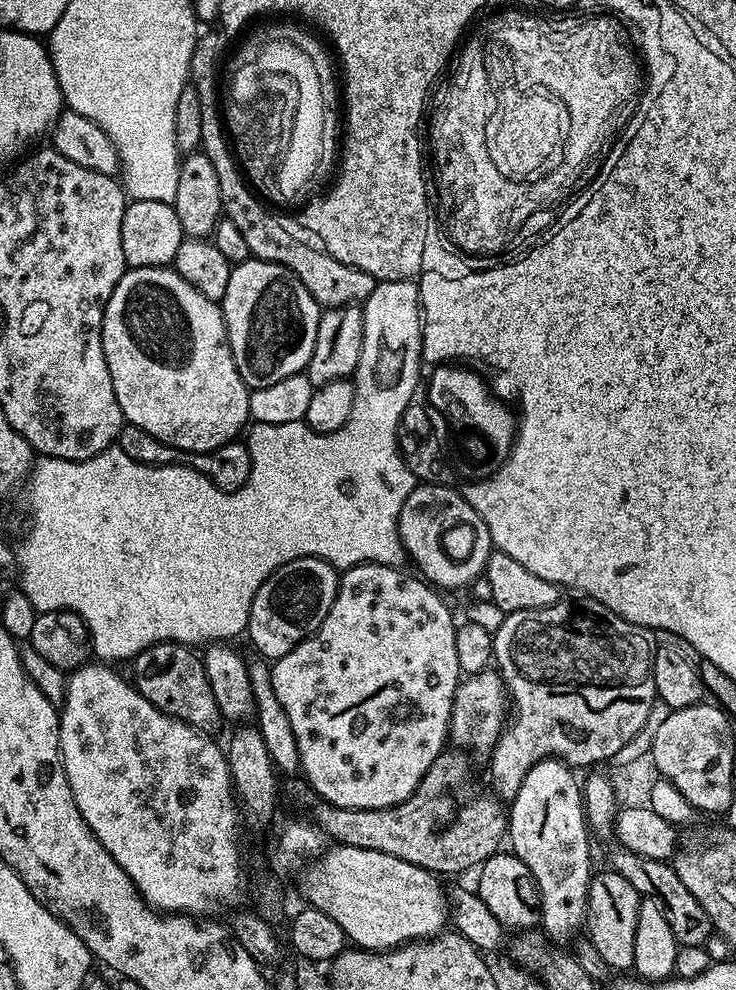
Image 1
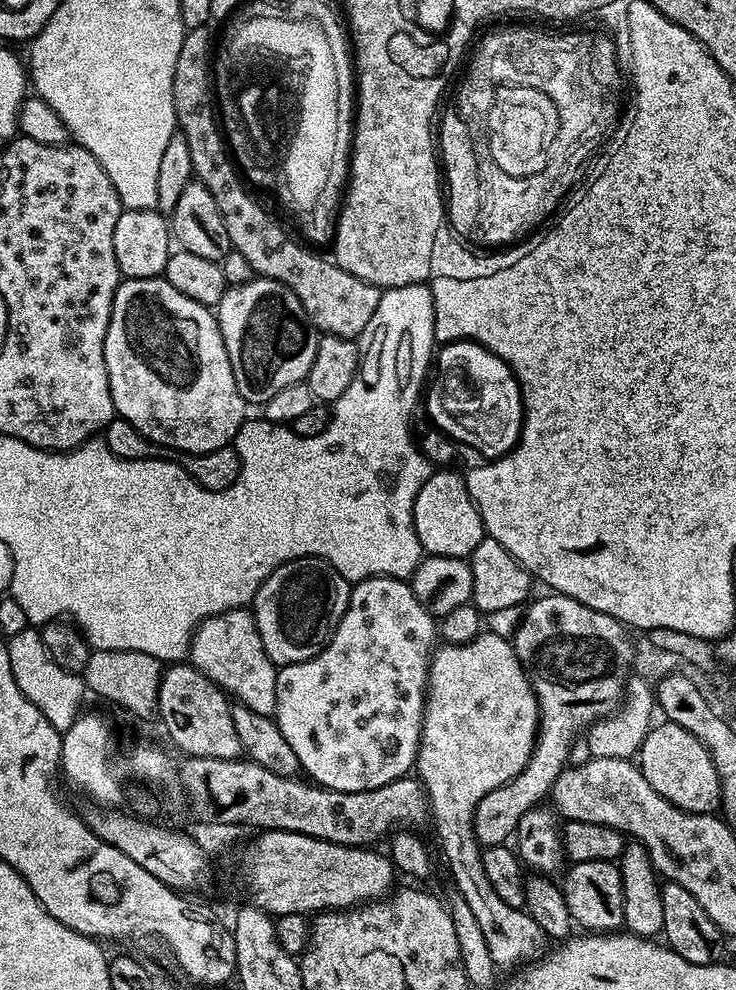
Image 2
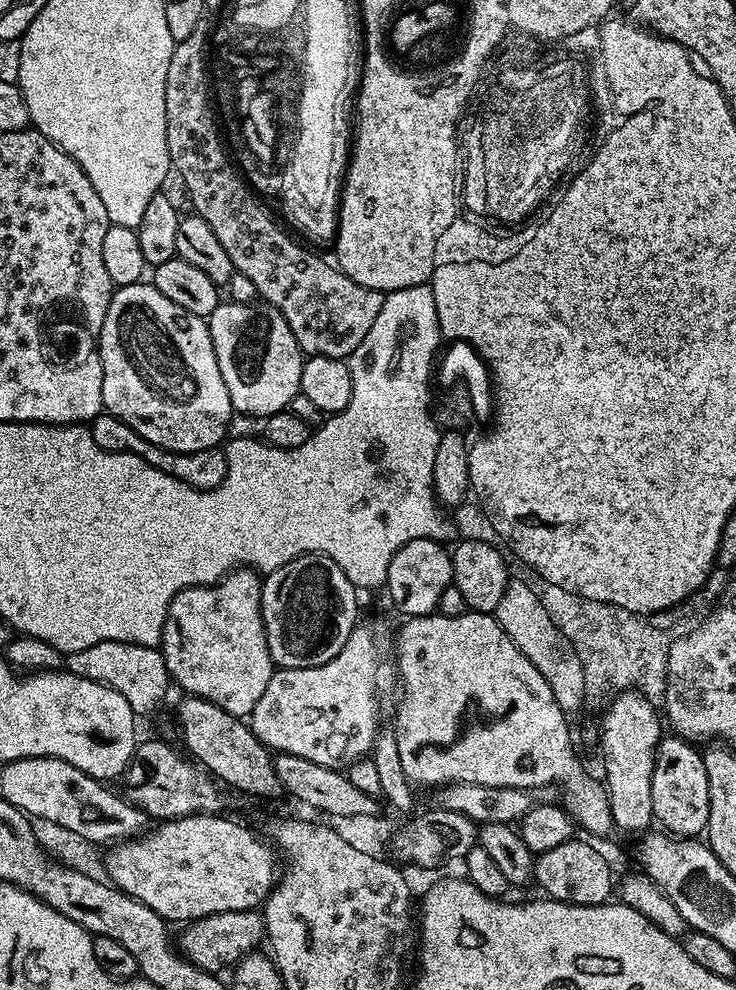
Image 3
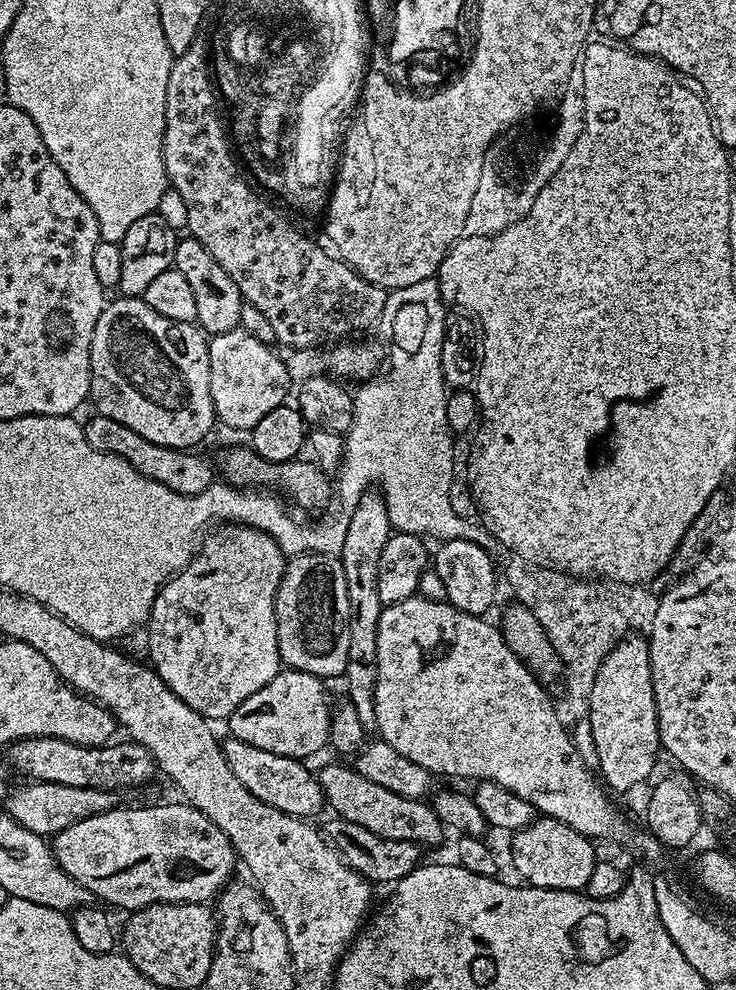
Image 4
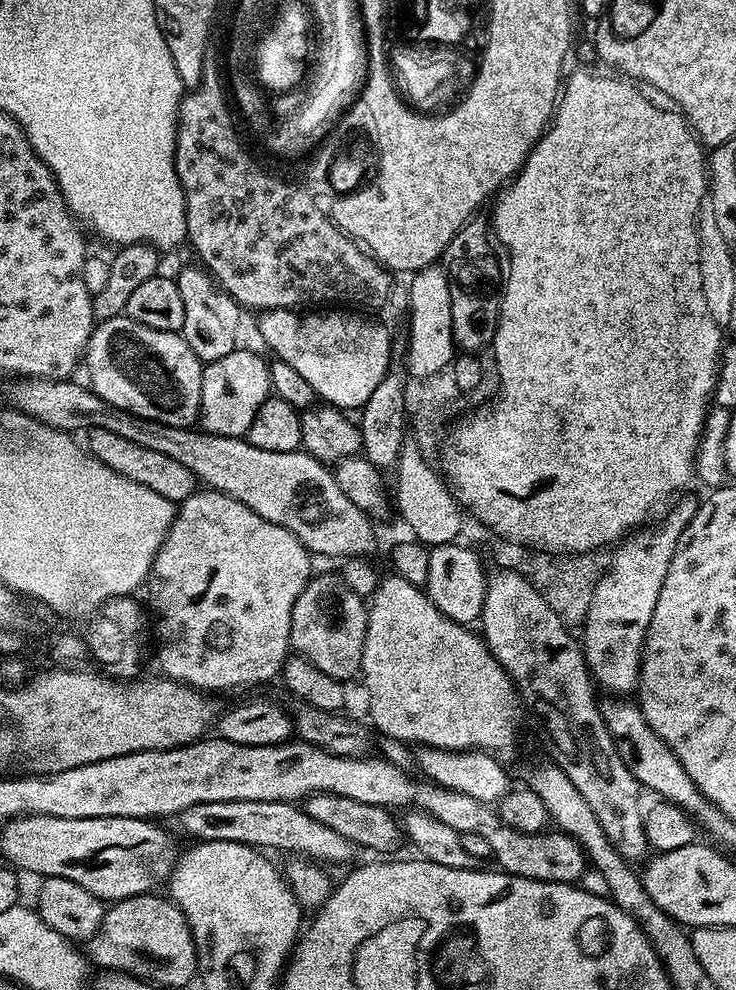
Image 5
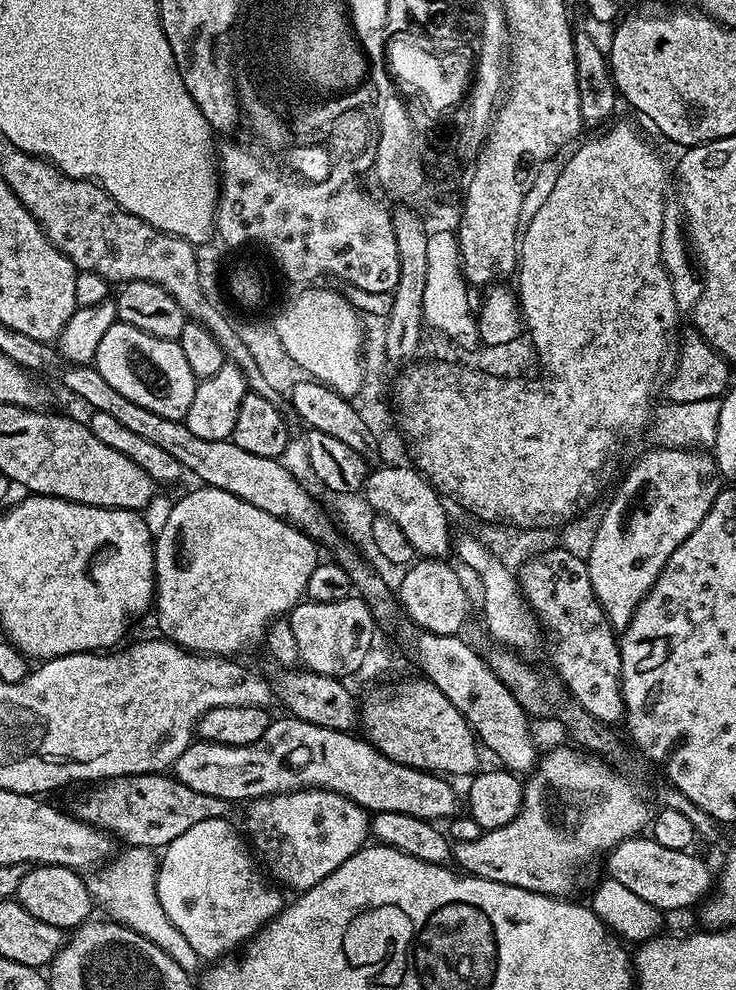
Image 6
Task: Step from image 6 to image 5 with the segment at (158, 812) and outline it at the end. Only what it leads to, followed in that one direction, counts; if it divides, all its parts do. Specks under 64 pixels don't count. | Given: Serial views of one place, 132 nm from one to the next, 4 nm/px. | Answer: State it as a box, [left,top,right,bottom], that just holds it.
[174,800,357,866]

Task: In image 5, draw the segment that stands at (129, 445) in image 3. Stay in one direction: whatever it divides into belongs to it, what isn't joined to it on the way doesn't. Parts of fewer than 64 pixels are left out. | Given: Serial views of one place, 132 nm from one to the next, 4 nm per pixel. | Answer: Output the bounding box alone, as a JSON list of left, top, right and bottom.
[86,428,197,502]

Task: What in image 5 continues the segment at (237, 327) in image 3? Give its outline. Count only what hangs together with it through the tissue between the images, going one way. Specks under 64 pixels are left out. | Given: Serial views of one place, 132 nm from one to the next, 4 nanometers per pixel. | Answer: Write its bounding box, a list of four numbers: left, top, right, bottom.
[198,352,270,437]

